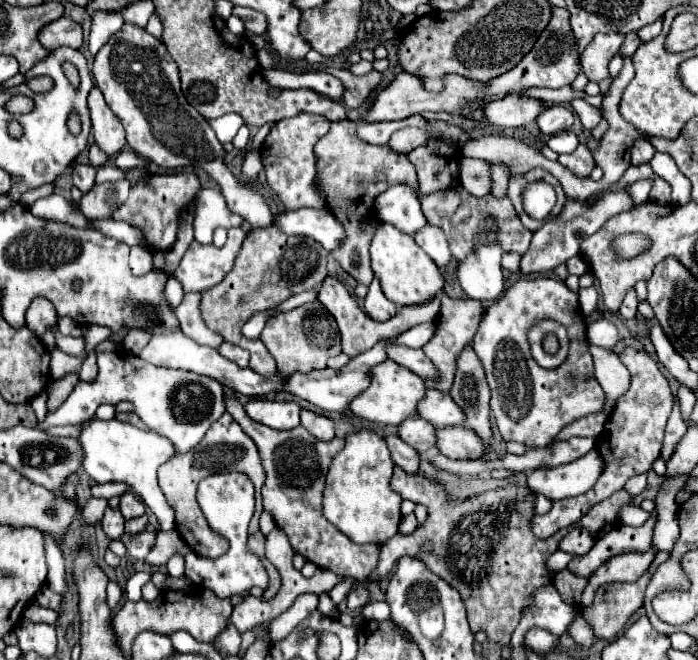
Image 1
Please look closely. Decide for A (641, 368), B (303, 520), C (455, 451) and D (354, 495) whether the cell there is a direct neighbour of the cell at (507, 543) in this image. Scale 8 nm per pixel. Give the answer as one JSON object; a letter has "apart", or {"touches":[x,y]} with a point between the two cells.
{"A":{"touches":[541,537]},"B":{"touches":[377,563]},"C":"apart","D":{"touches":[391,487]}}

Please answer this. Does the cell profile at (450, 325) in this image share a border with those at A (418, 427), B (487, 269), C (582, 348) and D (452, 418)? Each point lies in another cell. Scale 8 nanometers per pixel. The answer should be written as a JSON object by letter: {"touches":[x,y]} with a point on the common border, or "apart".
{"A":"apart","B":{"touches":[476,299]},"C":{"touches":[478,324]},"D":{"touches":[437,389]}}

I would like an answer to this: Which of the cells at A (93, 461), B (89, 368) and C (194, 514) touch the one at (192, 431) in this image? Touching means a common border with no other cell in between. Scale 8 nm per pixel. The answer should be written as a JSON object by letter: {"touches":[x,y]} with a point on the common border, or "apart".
{"A":{"touches":[164,437]},"B":{"touches":[96,372]},"C":{"touches":[202,438]}}

